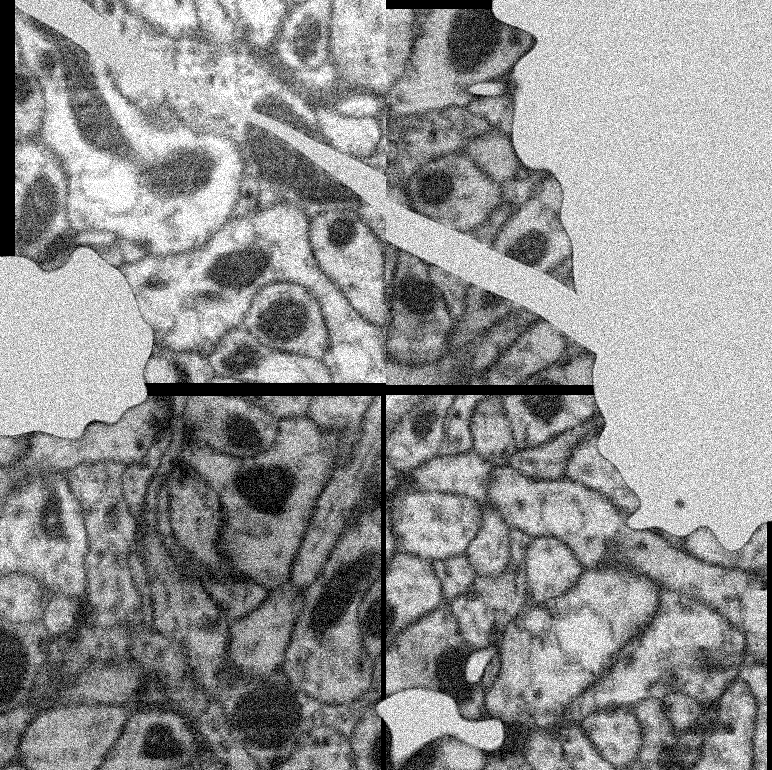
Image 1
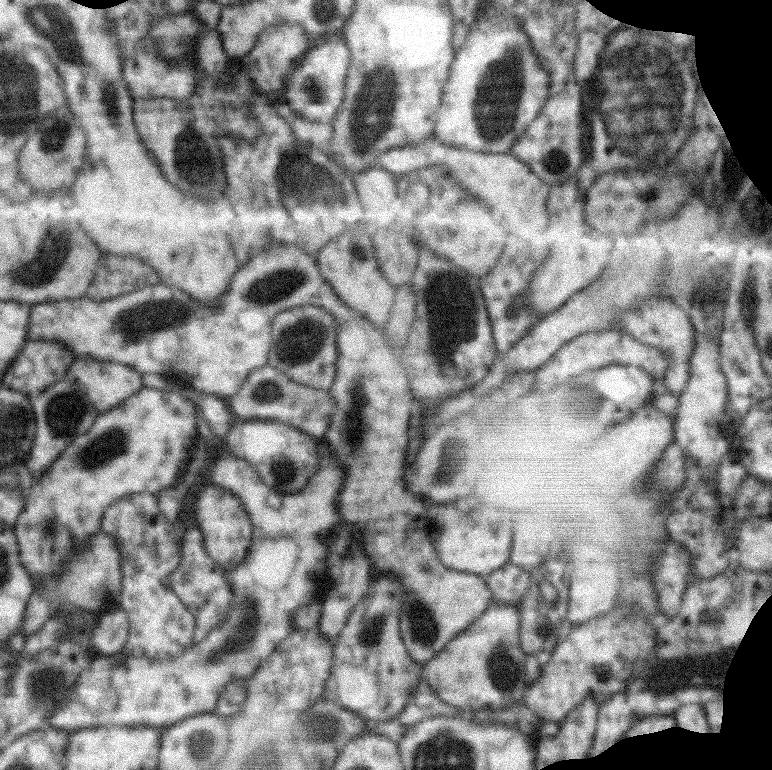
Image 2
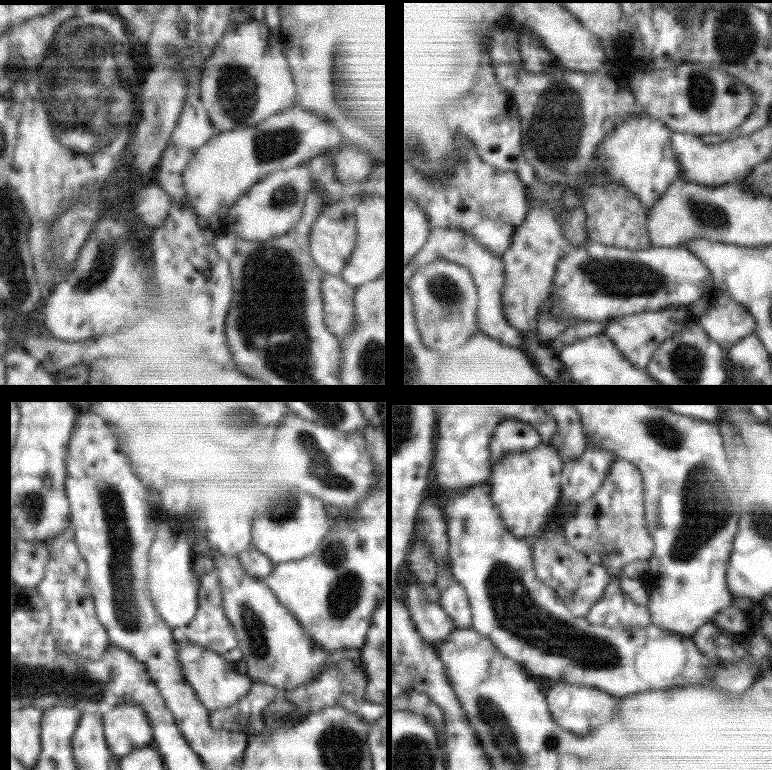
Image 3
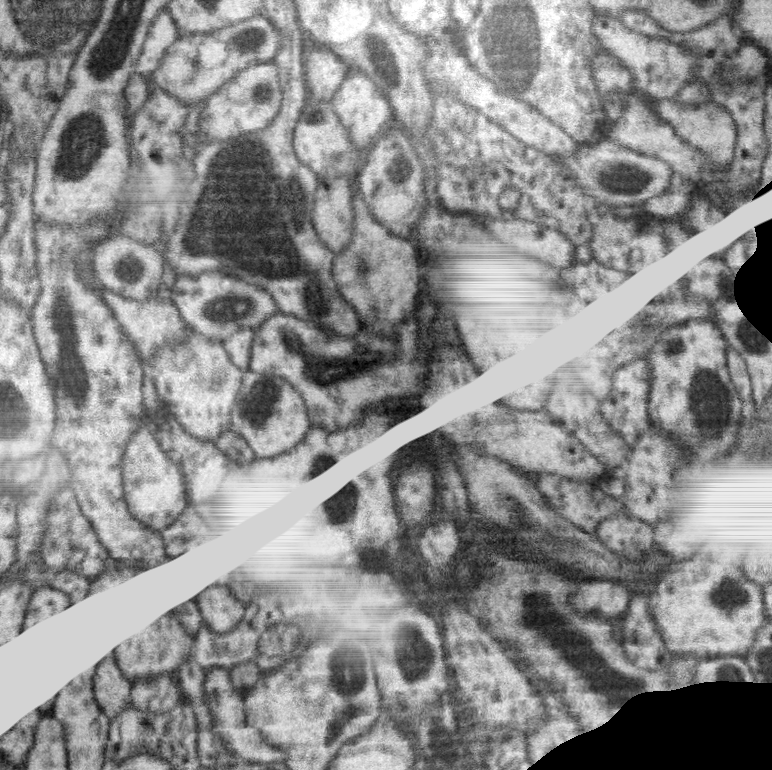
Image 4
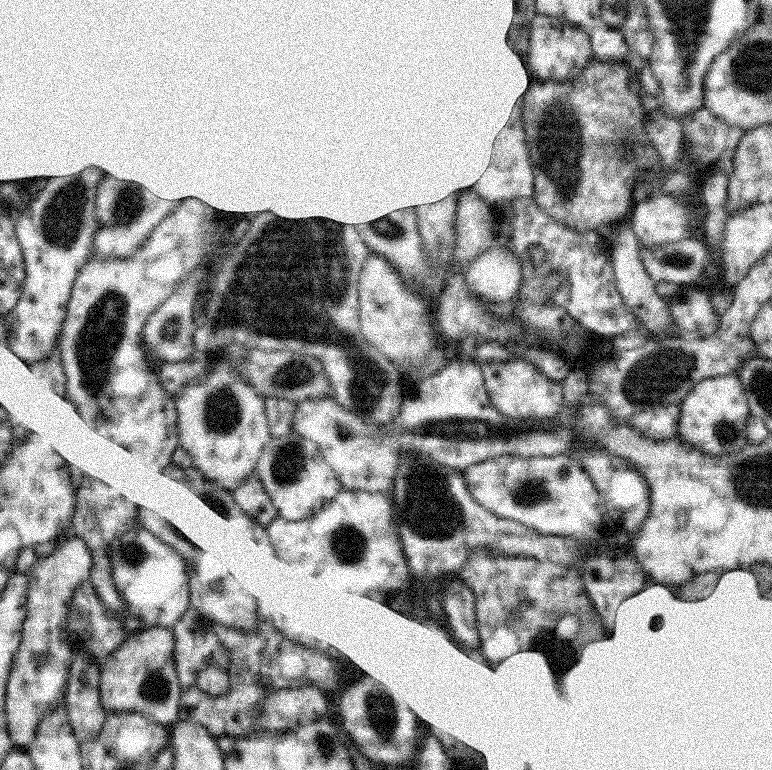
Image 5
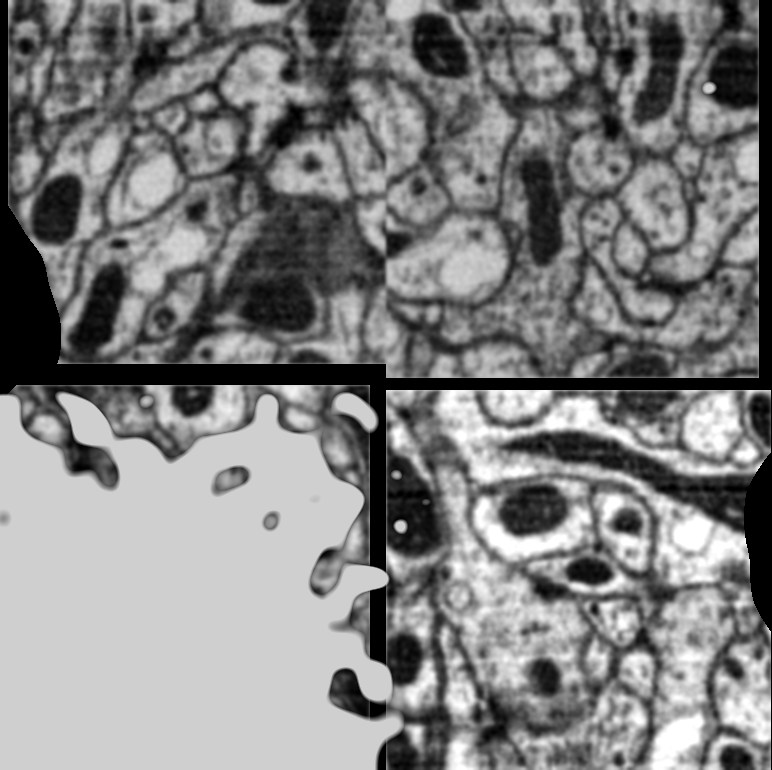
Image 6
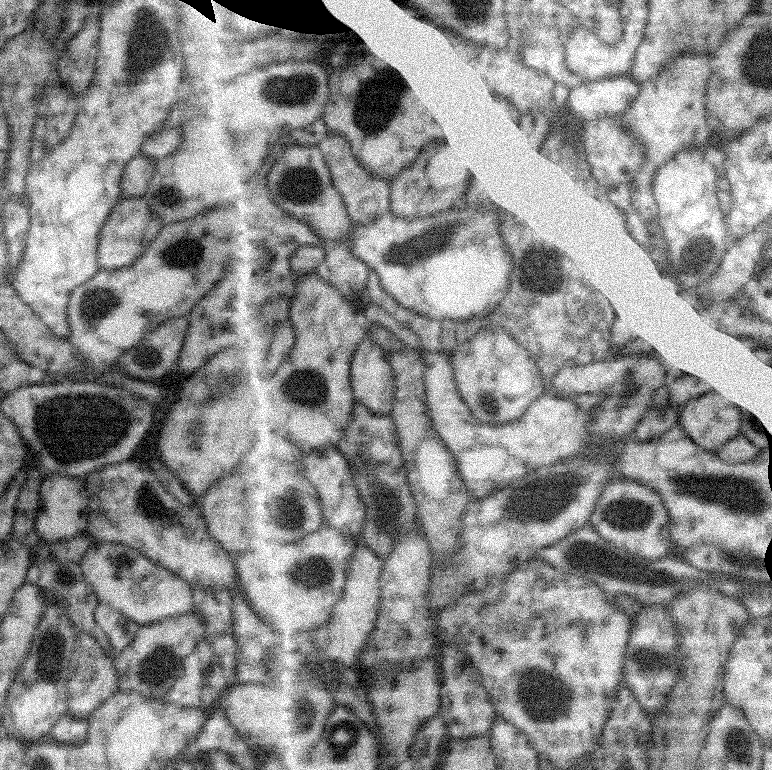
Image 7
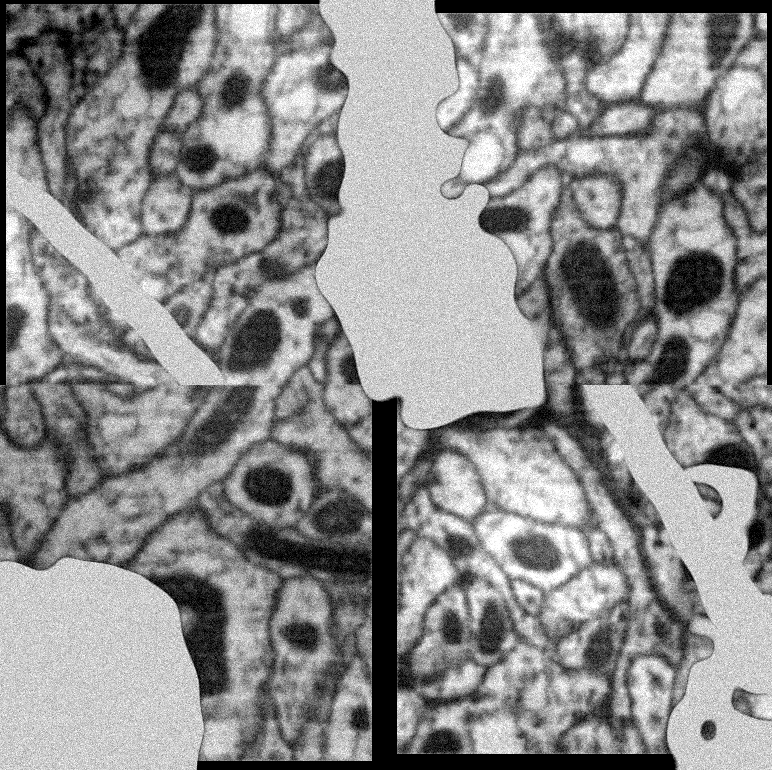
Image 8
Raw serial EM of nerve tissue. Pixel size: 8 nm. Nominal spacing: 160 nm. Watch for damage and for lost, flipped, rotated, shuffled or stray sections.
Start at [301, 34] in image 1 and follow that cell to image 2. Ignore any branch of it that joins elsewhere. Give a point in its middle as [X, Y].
[316, 85]

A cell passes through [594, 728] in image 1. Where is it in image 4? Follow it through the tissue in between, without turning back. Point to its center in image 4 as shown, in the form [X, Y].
[150, 641]

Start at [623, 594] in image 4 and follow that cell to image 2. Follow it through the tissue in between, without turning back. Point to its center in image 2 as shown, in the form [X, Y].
[190, 748]

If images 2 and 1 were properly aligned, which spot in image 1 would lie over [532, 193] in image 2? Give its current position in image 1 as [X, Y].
[498, 143]

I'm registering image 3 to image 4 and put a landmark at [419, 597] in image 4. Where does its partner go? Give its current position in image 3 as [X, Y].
[421, 684]

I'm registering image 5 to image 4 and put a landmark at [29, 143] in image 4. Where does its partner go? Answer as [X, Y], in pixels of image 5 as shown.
[73, 216]

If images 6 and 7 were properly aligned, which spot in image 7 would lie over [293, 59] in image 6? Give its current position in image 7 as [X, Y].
[273, 82]

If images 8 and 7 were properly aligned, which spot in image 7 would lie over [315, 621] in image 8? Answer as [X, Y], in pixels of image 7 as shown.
[688, 642]

